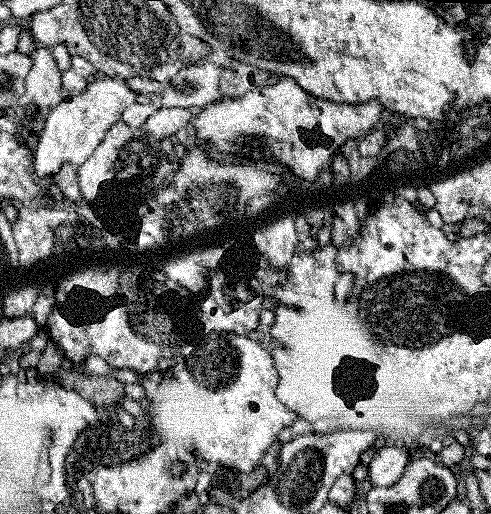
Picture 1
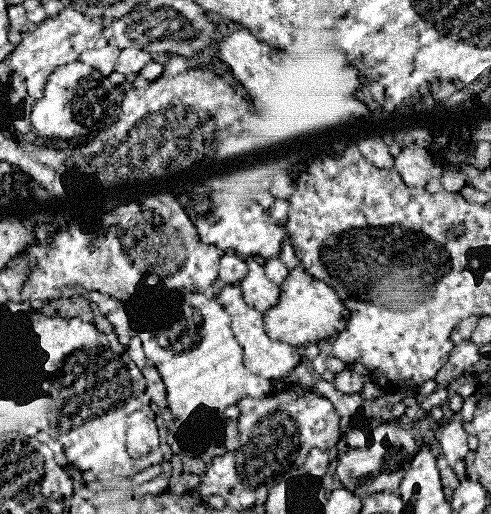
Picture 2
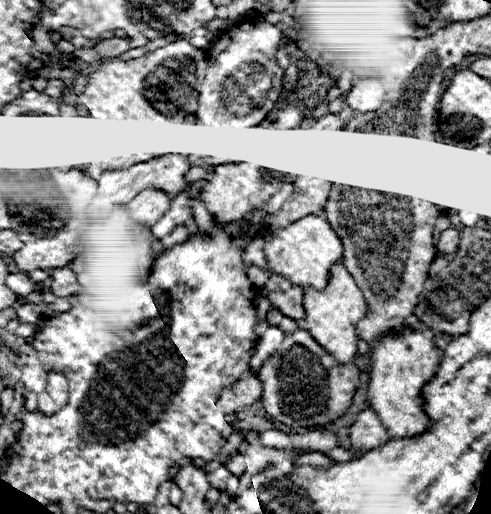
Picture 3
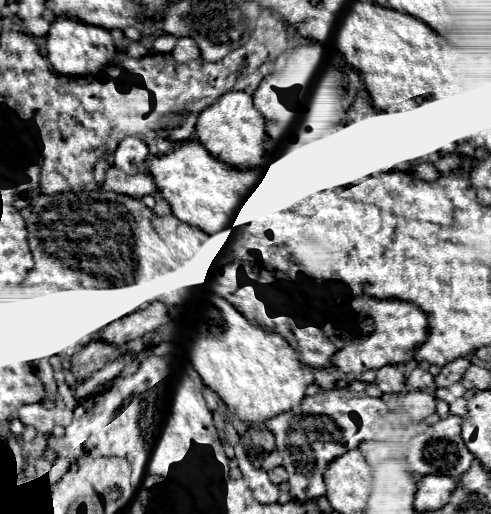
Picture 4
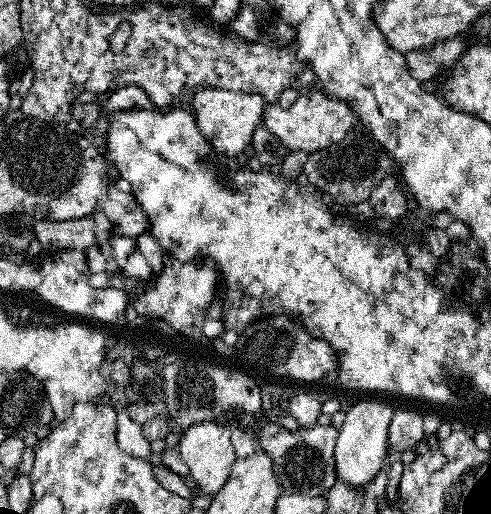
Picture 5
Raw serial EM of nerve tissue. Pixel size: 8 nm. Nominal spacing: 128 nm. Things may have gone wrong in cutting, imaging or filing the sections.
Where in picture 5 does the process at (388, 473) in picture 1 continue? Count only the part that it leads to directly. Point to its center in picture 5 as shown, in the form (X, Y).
(305, 409)

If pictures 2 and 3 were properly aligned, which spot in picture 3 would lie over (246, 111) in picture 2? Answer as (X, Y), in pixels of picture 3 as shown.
(377, 315)

